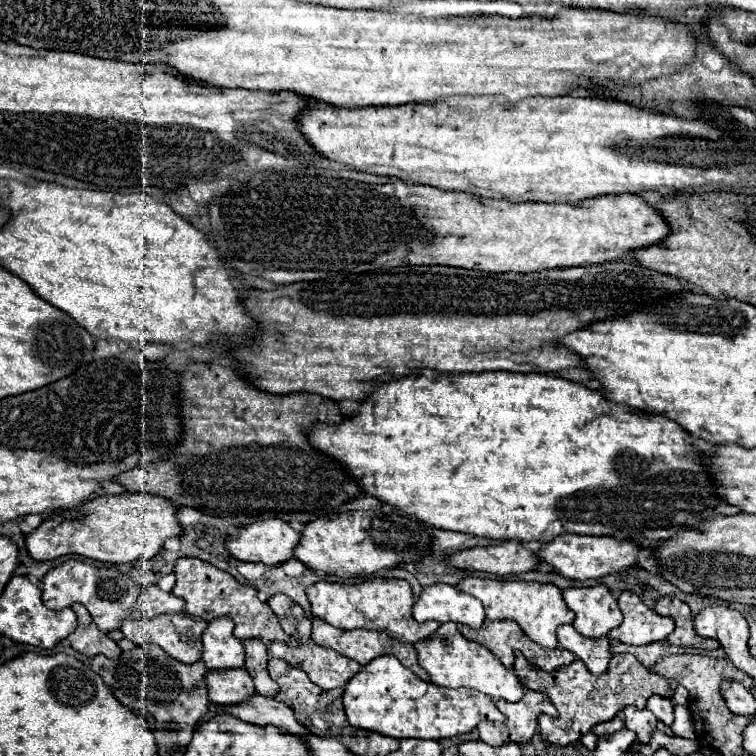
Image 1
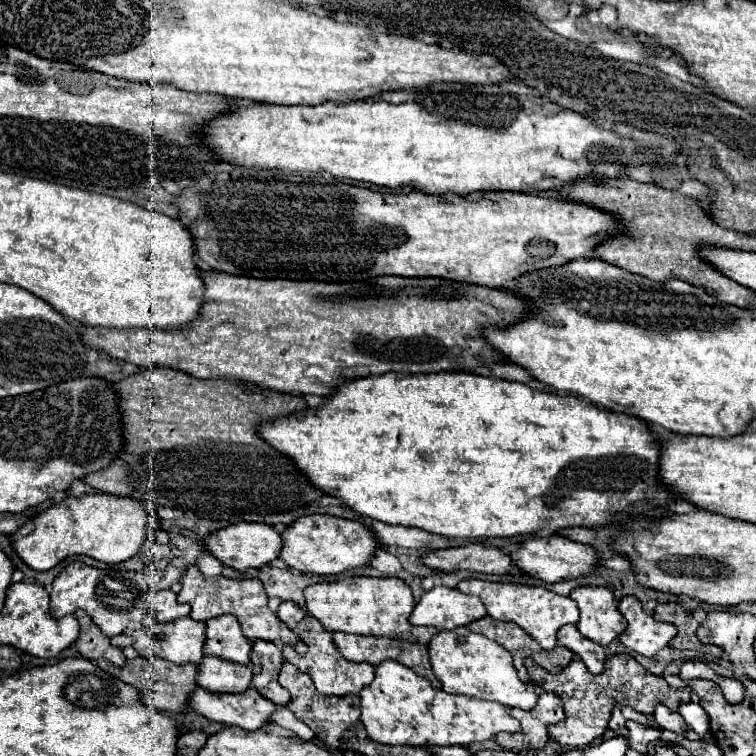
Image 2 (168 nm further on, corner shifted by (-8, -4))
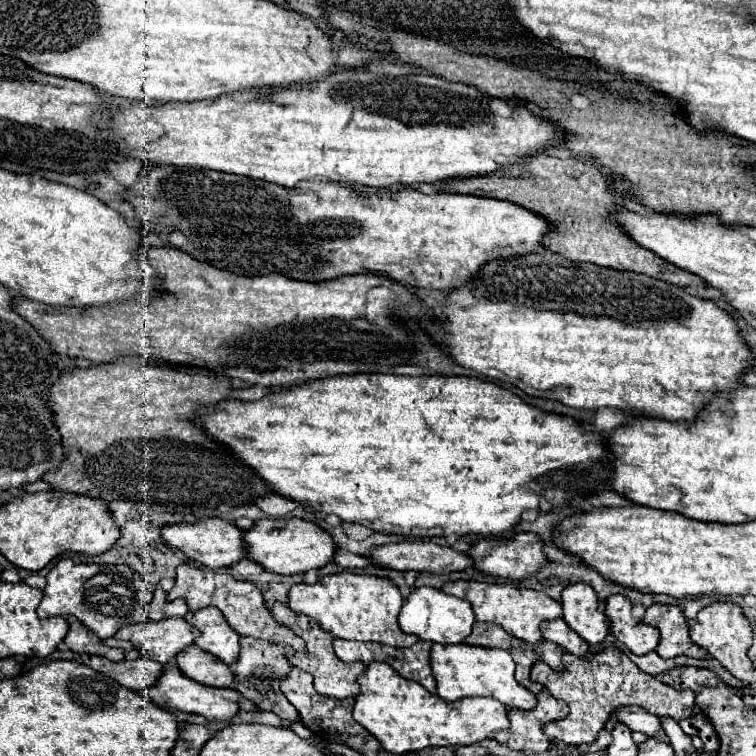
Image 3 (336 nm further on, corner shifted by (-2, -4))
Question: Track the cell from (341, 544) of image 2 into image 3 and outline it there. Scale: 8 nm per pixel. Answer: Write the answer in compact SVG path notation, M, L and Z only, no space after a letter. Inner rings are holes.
M298 517L256 521L252 529L244 531L242 541L246 543L248 559L254 559L266 571L272 571L278 575L298 575L310 569L320 569L334 557L332 537L322 529L318 529L314 523Z

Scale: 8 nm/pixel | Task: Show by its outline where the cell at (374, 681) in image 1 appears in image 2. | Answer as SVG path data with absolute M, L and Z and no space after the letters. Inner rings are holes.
M384 661L376 667L376 677L360 691L360 721L368 737L384 745L470 745L492 739L500 731L520 731L520 723L510 717L508 707L496 701L484 701L468 695L450 695L434 689L428 679L416 675L398 661Z

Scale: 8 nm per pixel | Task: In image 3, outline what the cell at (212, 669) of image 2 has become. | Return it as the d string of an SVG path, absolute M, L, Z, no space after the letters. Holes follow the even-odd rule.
M190 645L188 649L180 651L176 655L176 663L186 677L190 677L192 681L198 681L202 685L230 687L234 681L232 671L230 671L230 667L226 667L226 663L218 661L214 655L202 651L196 645Z

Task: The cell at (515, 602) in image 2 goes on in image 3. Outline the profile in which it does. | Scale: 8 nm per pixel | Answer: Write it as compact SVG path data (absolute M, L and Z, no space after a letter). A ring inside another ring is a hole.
M448 581L442 585L442 591L460 599L466 599L472 605L472 611L476 615L476 621L484 623L498 623L506 633L526 641L526 643L538 643L542 641L540 635L540 623L558 619L562 615L562 607L558 601L550 599L542 591L534 589L518 589L512 585L486 585L478 581Z

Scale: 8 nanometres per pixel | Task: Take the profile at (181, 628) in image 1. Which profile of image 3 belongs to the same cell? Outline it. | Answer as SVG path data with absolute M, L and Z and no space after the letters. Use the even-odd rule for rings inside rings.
M170 617L162 621L146 621L138 625L126 625L118 631L118 639L128 639L134 645L140 645L142 653L158 663L168 663L194 643L192 625L182 617Z

